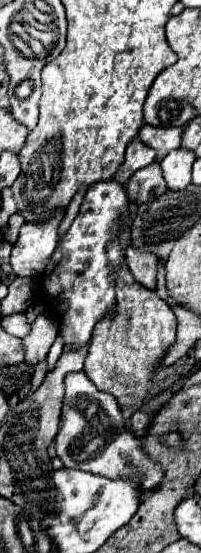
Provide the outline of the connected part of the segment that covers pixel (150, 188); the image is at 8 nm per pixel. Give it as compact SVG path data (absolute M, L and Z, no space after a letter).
M151 163L143 169L139 169L127 183L127 195L137 203L151 203L159 195L167 191L167 183L163 179L161 167L157 163Z

